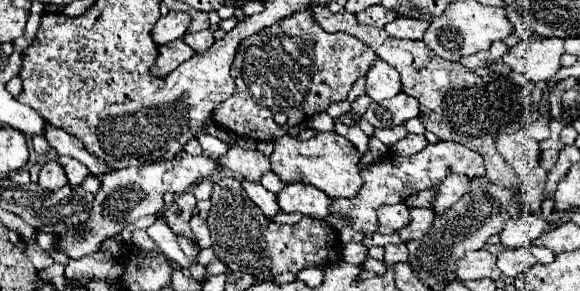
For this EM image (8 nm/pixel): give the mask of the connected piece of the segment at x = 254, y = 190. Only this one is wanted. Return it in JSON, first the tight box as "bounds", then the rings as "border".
{"bounds":[242,181,278,217],"border":[[[242,181],[242,189],[246,191],[246,195],[262,209],[262,213],[266,217],[272,217],[278,213],[278,203],[276,203],[276,195],[270,193],[268,189],[264,189],[260,183],[252,183],[252,181]]]}

